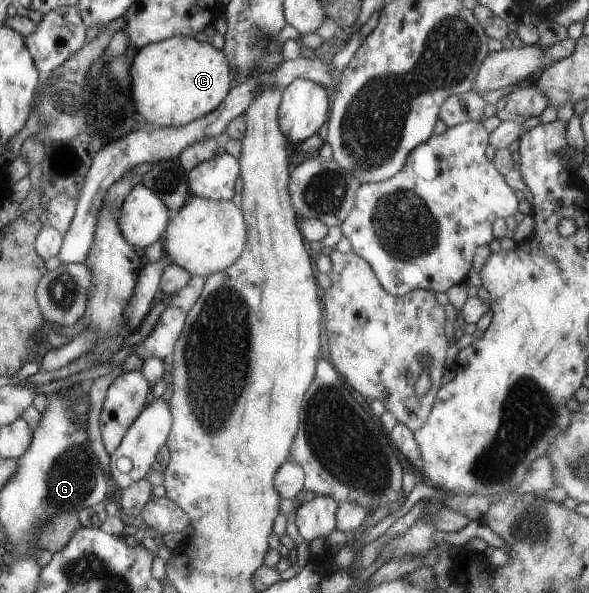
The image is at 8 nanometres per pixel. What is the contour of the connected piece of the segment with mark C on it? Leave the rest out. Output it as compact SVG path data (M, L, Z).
M182 35L140 48L131 61L130 78L136 112L164 128L186 126L210 114L233 88L229 57L212 43Z

